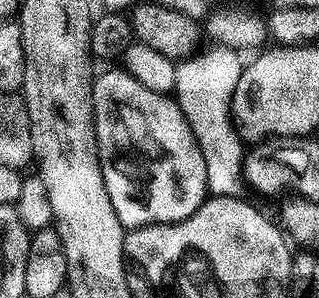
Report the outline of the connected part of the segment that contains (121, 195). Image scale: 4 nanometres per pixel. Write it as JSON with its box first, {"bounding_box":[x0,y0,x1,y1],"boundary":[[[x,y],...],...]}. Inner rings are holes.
{"bounding_box":[92,69,208,229],"boundary":[[[124,69],[117,70],[104,72],[92,83],[94,132],[108,201],[112,201],[112,209],[116,209],[116,217],[120,217],[126,229],[146,227],[149,223],[179,223],[196,213],[208,197],[204,153],[200,153],[200,145],[196,145],[196,137],[192,137],[192,129],[177,99],[161,91],[149,91]]]}

